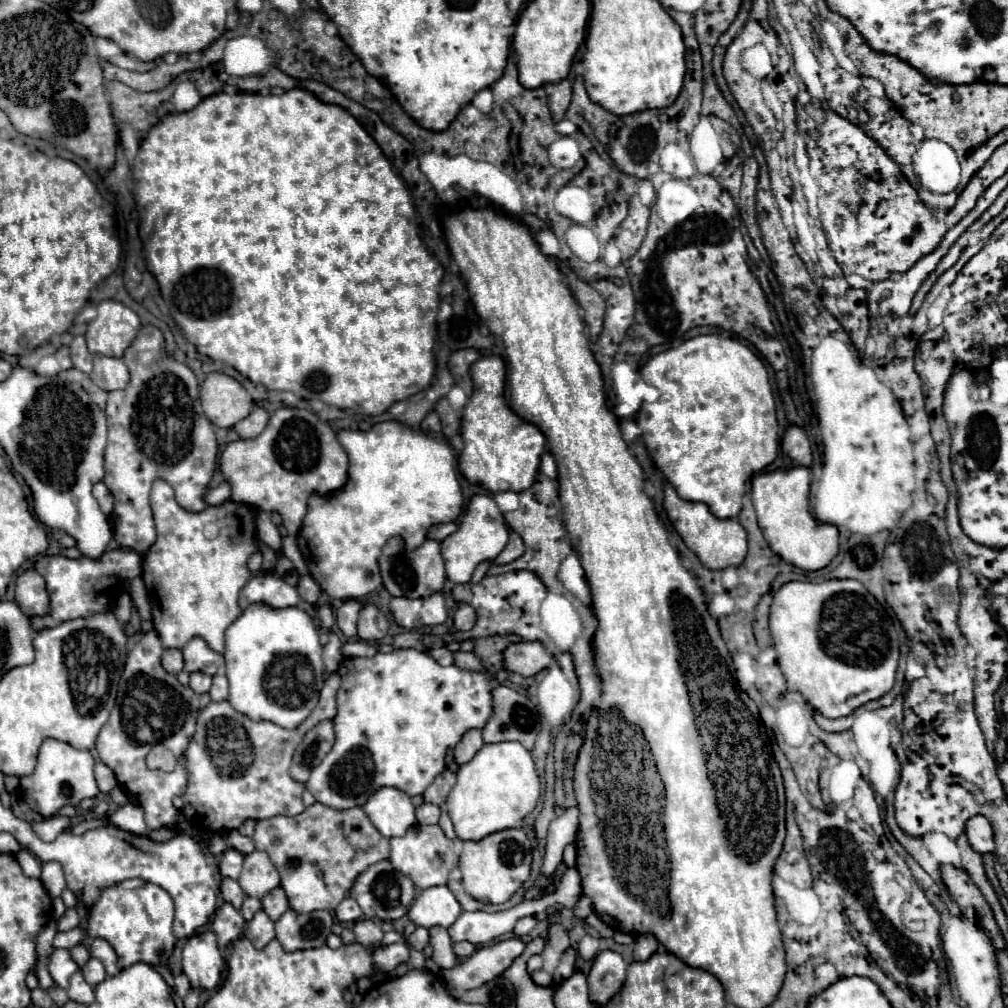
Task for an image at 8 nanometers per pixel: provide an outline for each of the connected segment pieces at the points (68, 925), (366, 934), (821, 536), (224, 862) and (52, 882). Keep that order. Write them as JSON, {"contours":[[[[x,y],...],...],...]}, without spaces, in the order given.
{"contours":[[[[66,909],[66,913],[56,923],[58,931],[70,931],[70,929],[76,929],[78,925],[80,925],[80,915],[76,909]]],[[[360,919],[354,923],[354,935],[356,935],[356,941],[364,947],[372,947],[372,945],[378,945],[382,941],[382,931],[380,927],[370,921],[370,919]]],[[[776,469],[762,473],[752,479],[752,505],[758,515],[758,525],[770,549],[780,555],[786,563],[796,565],[804,571],[816,571],[826,567],[838,553],[838,529],[834,525],[820,523],[812,517],[808,505],[810,493],[810,469]]],[[[226,849],[220,857],[220,875],[238,879],[238,875],[242,871],[242,859],[244,859],[244,855],[238,853],[236,849]]],[[[56,861],[42,865],[42,877],[40,879],[42,879],[44,887],[48,889],[50,897],[58,897],[66,889],[66,879],[64,879],[62,865],[56,863]]]]}

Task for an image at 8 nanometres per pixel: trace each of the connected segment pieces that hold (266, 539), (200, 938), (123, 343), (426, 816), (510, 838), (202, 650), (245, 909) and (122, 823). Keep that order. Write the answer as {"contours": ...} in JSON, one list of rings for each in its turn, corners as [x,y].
{"contours":[[[[258,511],[256,529],[258,529],[258,539],[260,539],[264,545],[268,545],[270,549],[274,549],[278,557],[284,557],[284,553],[282,553],[282,535],[280,535],[278,527],[272,523],[270,513]]],[[[212,931],[188,937],[182,949],[182,967],[190,985],[196,989],[216,989],[224,969],[224,959]]],[[[118,301],[98,303],[98,315],[88,323],[86,341],[90,353],[122,357],[140,331],[138,315]]],[[[422,803],[420,807],[416,807],[416,821],[420,825],[436,825],[440,819],[440,807],[432,805],[432,803]]],[[[504,829],[480,841],[464,841],[460,855],[462,885],[478,901],[506,903],[528,879],[532,863],[532,847],[524,829]]],[[[194,637],[186,647],[184,647],[184,671],[188,673],[206,673],[206,675],[216,675],[218,669],[222,671],[224,667],[224,657],[216,651],[212,651],[204,639]]],[[[246,897],[244,899],[244,903],[242,903],[242,915],[244,915],[244,919],[246,921],[250,921],[252,919],[252,915],[256,913],[260,909],[260,901],[258,899],[254,899],[254,897]]],[[[128,801],[126,805],[118,807],[110,817],[108,821],[114,825],[114,827],[120,827],[128,833],[134,833],[134,835],[148,835],[148,827],[144,823],[144,811],[138,803],[134,801]]]]}

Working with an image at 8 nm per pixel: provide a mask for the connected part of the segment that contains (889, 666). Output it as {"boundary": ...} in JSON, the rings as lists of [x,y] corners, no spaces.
{"boundary":[[[860,581],[782,585],[770,607],[770,633],[786,687],[802,693],[824,717],[846,717],[860,705],[886,695],[894,685],[898,635],[882,605]]]}

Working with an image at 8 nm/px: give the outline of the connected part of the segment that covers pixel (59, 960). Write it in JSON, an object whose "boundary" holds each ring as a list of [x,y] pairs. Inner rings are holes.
{"boundary":[[[54,949],[52,955],[50,955],[50,959],[48,959],[48,971],[50,971],[54,983],[58,987],[66,989],[68,981],[70,981],[70,975],[78,971],[78,965],[70,957],[68,949]]]}

